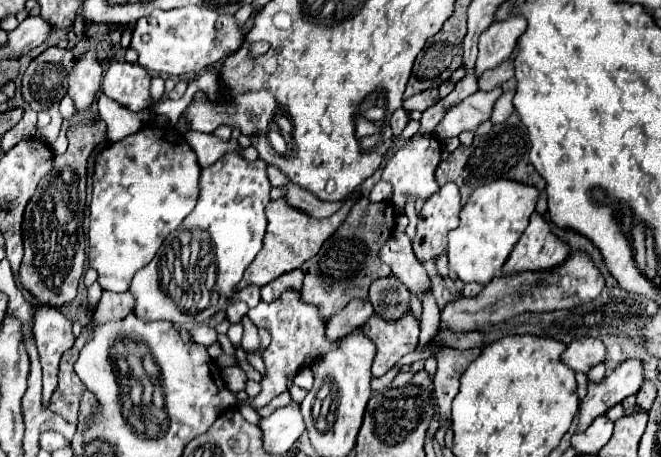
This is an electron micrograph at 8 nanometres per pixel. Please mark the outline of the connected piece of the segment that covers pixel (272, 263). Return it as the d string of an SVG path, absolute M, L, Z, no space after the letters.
M284 197L270 201L266 207L268 229L266 229L266 237L264 237L264 247L258 253L258 257L248 265L242 281L238 283L238 289L246 287L246 285L262 287L262 285L274 281L278 275L302 267L302 263L308 261L310 257L314 257L320 251L322 243L336 233L336 229L344 223L344 219L348 217L348 213L356 201L358 201L358 197L348 197L346 201L342 201L342 207L326 219L316 219L316 217L310 217L308 213L302 213L300 209L292 207Z

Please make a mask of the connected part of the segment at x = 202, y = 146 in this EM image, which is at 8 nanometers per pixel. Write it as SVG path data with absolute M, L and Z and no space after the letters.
M188 131L186 133L186 141L188 145L194 149L196 157L198 157L198 163L200 167L210 167L210 163L216 163L218 159L222 159L226 153L230 153L232 149L248 159L248 161L254 161L258 159L258 153L254 147L240 147L236 139L230 139L230 141L222 141L214 135L206 135L206 133L198 133L198 131Z

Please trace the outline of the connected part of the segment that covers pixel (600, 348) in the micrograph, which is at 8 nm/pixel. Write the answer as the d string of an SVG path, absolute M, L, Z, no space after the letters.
M584 337L568 345L568 349L562 353L562 361L574 369L588 373L594 365L602 363L606 357L606 345L600 339Z

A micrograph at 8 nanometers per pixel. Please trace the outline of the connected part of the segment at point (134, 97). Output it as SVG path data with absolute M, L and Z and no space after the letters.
M116 61L104 73L102 91L130 111L146 109L152 103L150 75L138 63Z

